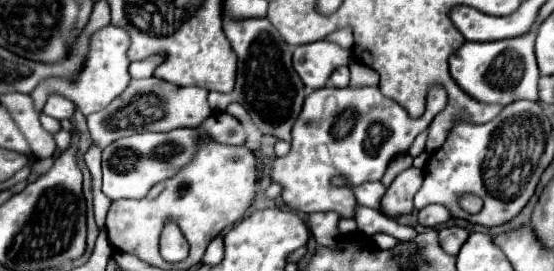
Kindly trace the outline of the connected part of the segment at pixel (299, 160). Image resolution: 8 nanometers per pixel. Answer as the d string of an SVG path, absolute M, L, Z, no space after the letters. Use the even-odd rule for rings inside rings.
M321 87L321 89L313 91L305 99L303 111L293 127L293 143L291 143L289 155L277 157L273 163L273 171L271 171L273 181L279 181L285 187L283 189L285 205L289 209L301 211L301 213L335 211L341 217L353 217L351 213L357 203L351 201L351 189L365 181L379 181L383 177L387 165L391 163L391 159L409 151L413 139L429 126L437 113L445 107L445 103L447 103L445 89L431 87L429 95L427 95L425 112L421 117L413 119L399 103L381 95L379 87L343 87L343 89ZM333 177L343 177L347 181L347 185L335 187L331 183Z

